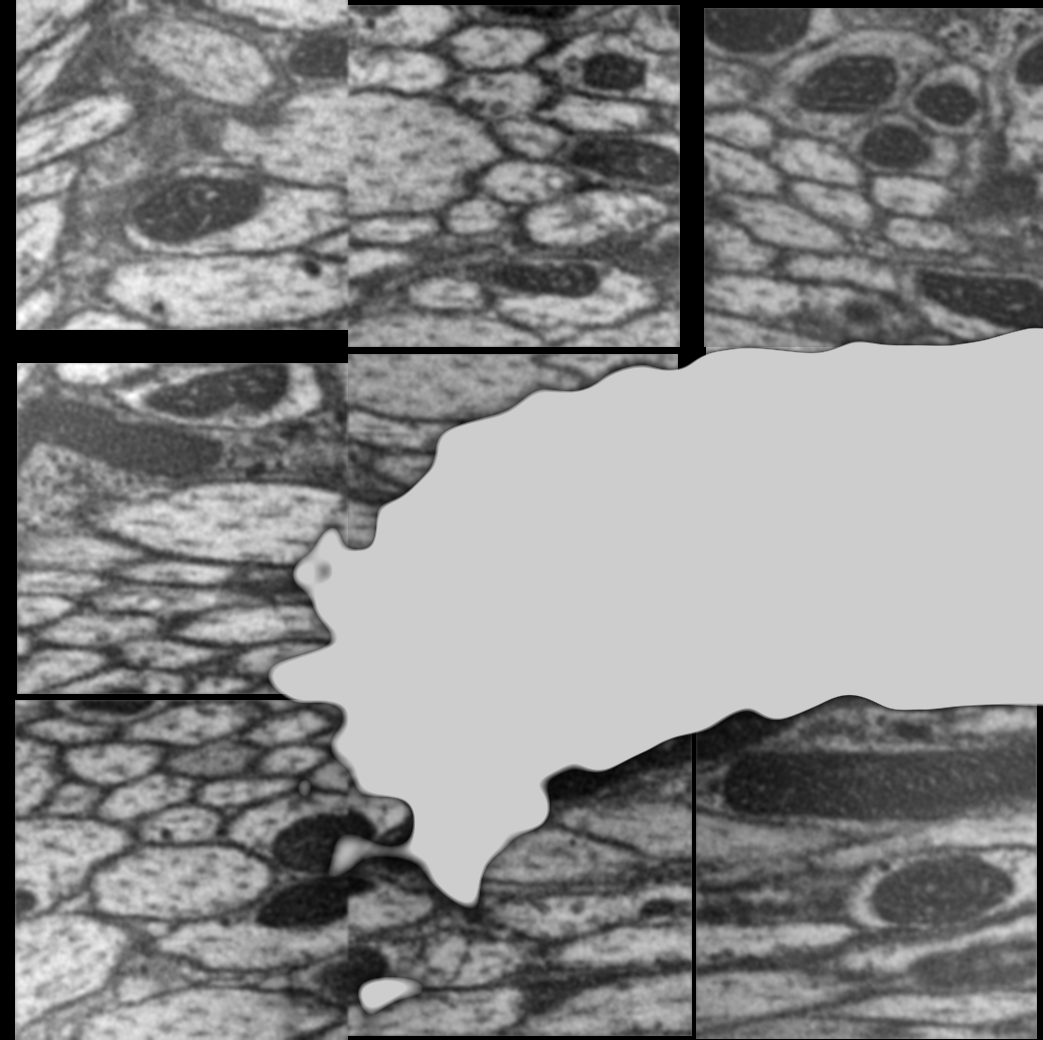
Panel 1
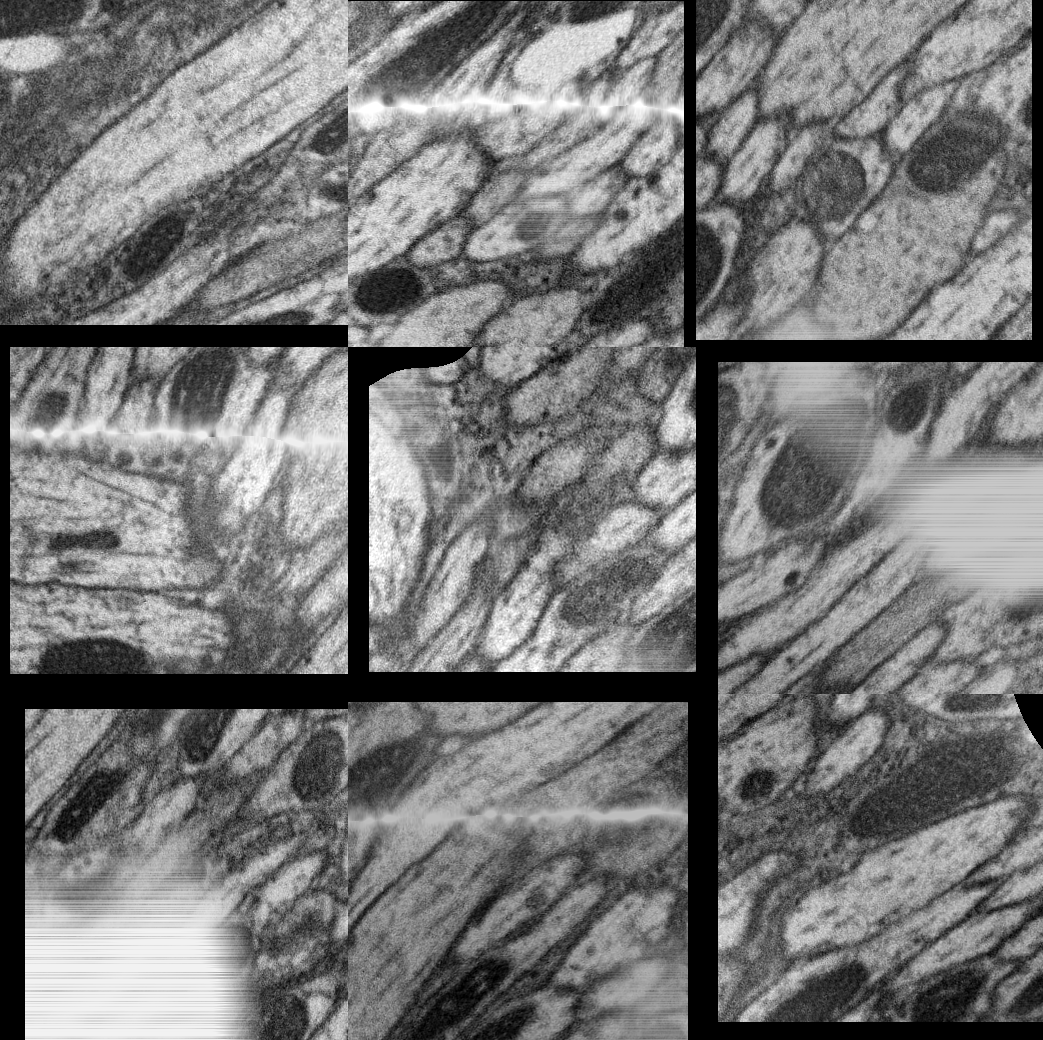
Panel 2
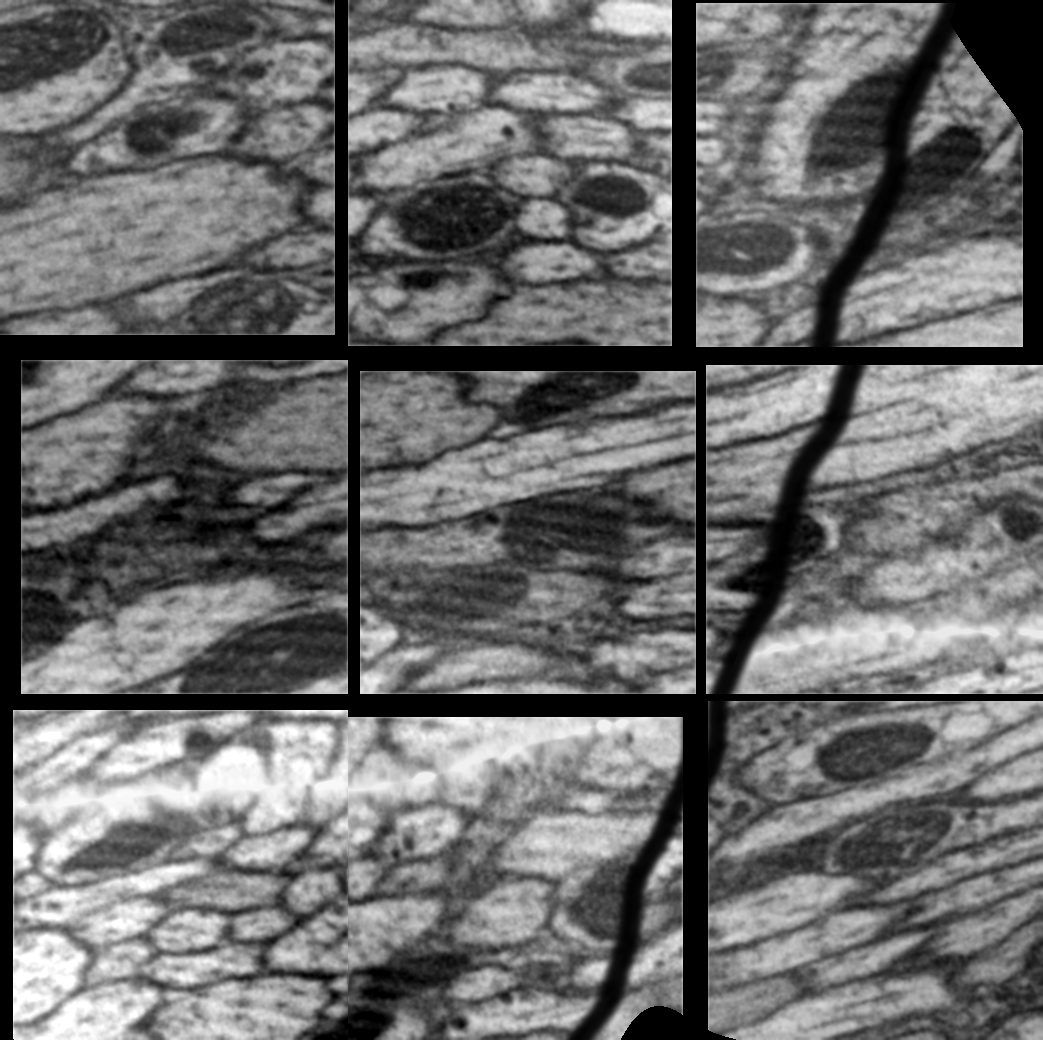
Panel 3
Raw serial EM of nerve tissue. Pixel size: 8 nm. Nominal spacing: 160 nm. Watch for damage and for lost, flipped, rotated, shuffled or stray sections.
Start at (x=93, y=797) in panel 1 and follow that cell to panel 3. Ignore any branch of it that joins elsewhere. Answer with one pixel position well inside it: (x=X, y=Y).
(x=114, y=963)

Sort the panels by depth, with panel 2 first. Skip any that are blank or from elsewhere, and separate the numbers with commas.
2, 3, 1

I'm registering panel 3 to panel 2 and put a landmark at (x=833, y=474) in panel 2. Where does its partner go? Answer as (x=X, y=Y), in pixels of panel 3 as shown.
(x=602, y=935)

